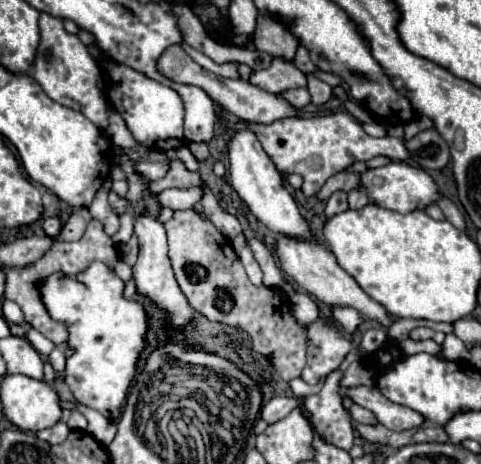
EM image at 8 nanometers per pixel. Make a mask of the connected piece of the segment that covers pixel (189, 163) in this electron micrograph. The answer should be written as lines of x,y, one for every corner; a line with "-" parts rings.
181,146
179,150
177,150
177,156
185,162
185,166
189,168
189,170
193,170
193,172
199,172
199,164
197,164
197,160
195,160
195,156
185,148
185,146

